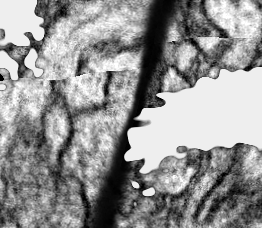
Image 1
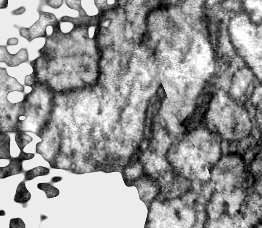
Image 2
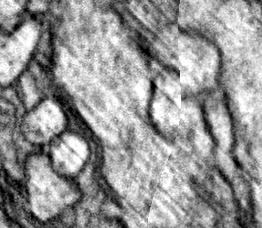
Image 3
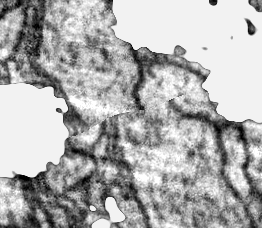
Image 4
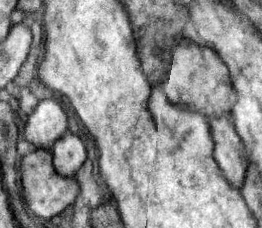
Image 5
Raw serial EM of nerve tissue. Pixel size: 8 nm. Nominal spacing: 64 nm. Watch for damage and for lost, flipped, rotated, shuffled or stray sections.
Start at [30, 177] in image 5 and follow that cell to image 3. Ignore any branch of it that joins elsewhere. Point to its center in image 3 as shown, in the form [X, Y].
[48, 194]

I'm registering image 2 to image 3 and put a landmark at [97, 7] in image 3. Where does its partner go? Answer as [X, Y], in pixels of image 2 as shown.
[174, 5]

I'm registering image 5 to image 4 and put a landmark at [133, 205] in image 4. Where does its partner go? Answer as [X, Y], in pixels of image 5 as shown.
[121, 227]

